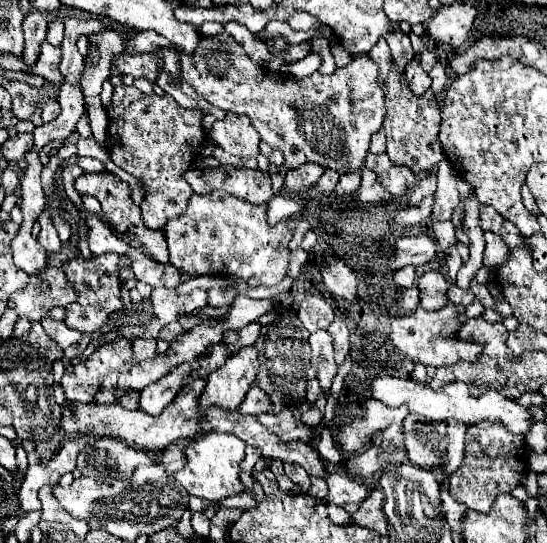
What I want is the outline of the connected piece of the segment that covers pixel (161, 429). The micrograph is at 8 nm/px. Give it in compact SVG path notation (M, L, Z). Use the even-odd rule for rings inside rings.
M197 378L193 384L183 386L177 394L175 402L171 402L159 416L149 416L143 410L125 410L119 404L83 404L73 402L69 406L63 406L63 418L61 428L67 438L79 438L79 436L91 436L91 438L119 438L121 442L127 442L137 448L145 450L161 450L169 446L177 438L191 438L201 430L201 416L197 412L197 400L203 392L205 382Z

